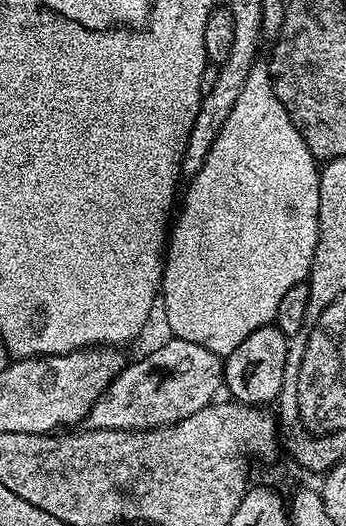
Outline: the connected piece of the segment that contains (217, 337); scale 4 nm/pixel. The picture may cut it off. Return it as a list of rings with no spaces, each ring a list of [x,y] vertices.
[[[256,65],[245,77],[245,85],[233,101],[233,109],[221,125],[221,133],[217,133],[217,141],[213,141],[213,149],[209,149],[209,157],[205,157],[205,165],[197,174],[190,178],[191,185],[187,189],[187,196],[183,199],[183,212],[179,220],[174,220],[169,231],[169,242],[165,248],[163,260],[163,282],[161,284],[161,311],[167,314],[167,323],[171,326],[170,334],[177,339],[191,341],[194,345],[204,346],[220,357],[226,357],[253,333],[253,329],[274,324],[277,305],[281,305],[281,297],[289,293],[298,283],[304,282],[311,274],[313,257],[319,240],[319,172],[320,164],[317,162],[311,150],[305,145],[301,133],[293,125],[285,105],[277,97],[277,93],[271,84],[271,72],[266,66]]]

